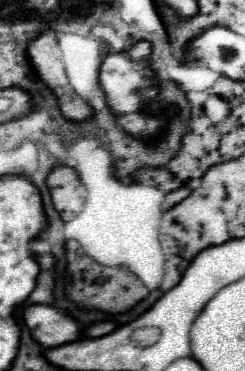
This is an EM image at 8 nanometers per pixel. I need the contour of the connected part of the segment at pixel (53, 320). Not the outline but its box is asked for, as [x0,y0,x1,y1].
[23,305,81,349]

